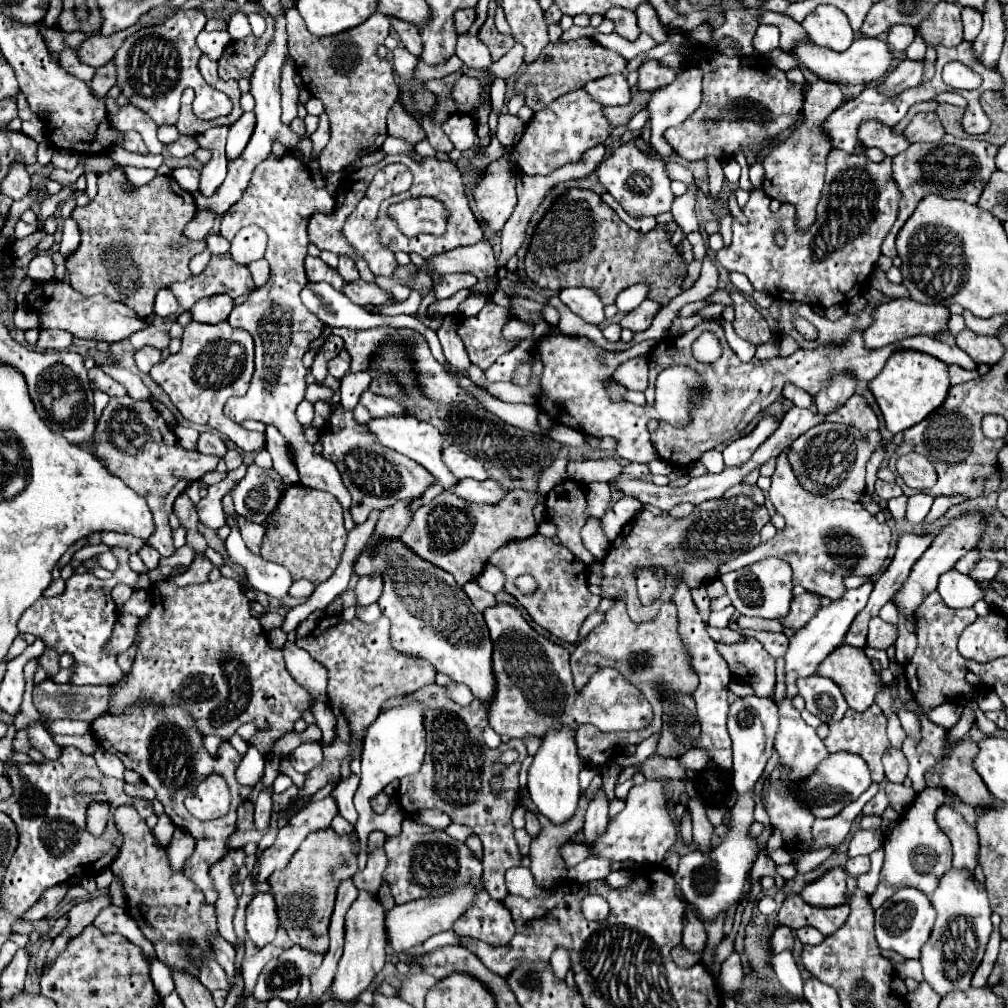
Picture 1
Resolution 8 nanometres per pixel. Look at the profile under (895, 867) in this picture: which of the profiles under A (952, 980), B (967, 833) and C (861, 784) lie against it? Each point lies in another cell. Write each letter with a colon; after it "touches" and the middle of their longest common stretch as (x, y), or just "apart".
A: touches (939, 880)
B: touches (944, 833)
C: apart

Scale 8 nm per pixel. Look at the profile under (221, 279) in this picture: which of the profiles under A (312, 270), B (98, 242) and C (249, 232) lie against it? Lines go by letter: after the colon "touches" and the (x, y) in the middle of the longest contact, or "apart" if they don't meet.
A: apart
B: touches (181, 281)
C: touches (235, 260)

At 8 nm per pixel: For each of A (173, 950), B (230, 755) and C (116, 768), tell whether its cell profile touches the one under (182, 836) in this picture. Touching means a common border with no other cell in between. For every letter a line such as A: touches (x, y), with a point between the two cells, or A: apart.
A: touches (170, 864)
B: touches (194, 844)
C: apart

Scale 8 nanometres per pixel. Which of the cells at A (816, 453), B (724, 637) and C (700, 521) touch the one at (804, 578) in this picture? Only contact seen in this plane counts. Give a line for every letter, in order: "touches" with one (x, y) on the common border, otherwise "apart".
A: touches (799, 480)
B: apart
C: touches (734, 554)

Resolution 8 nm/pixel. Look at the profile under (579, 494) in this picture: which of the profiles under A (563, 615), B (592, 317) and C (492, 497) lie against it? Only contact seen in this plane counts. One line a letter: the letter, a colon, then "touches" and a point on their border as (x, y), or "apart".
A: touches (574, 554)
B: apart
C: apart

